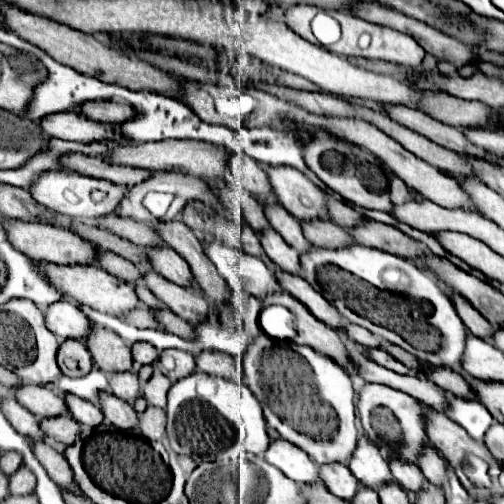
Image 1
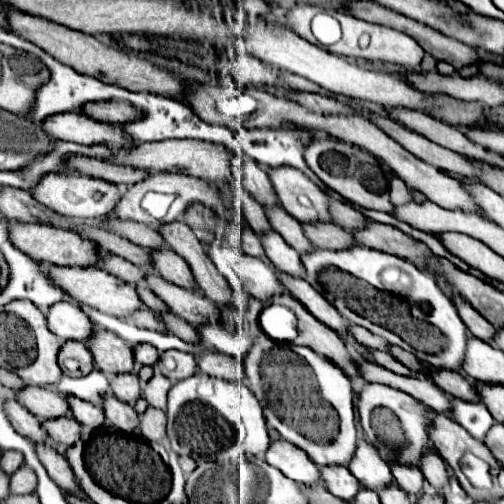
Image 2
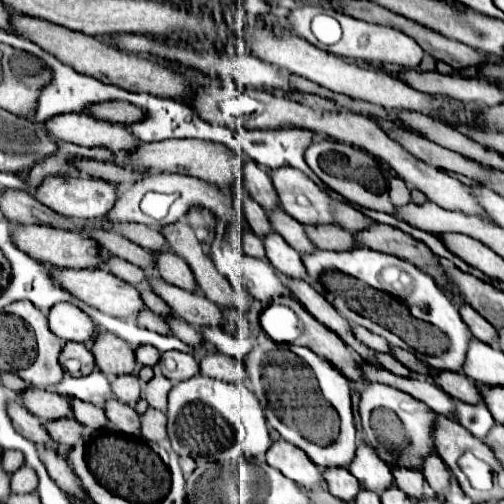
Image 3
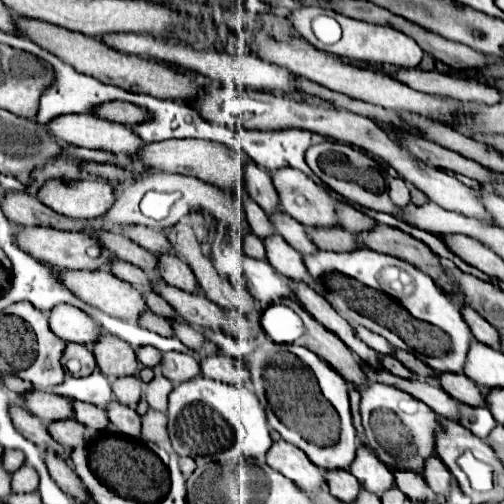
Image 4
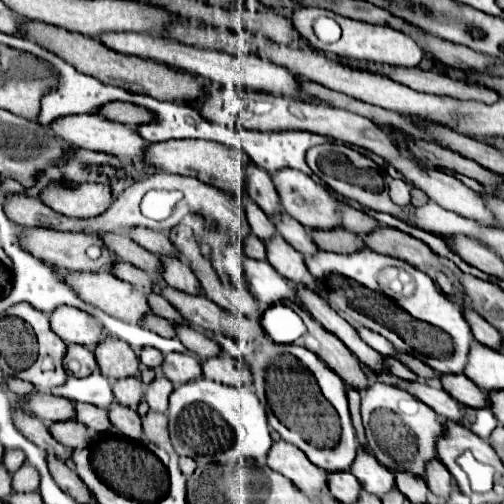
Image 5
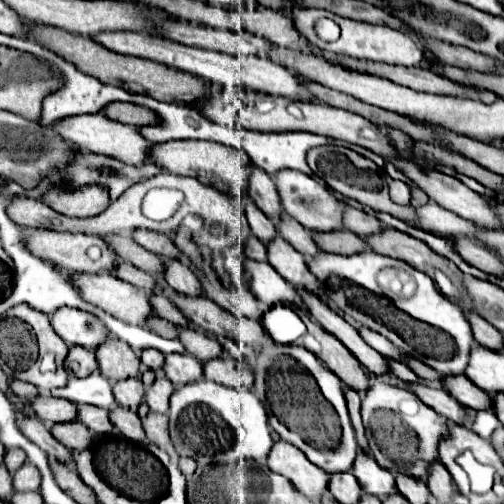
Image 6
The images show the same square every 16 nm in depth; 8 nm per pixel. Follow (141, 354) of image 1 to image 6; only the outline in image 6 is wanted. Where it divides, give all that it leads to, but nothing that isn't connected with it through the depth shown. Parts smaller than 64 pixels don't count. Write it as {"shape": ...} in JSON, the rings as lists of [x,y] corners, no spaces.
{"shape":[[[148,348],[148,350],[144,350],[142,352],[142,356],[140,356],[140,360],[142,360],[142,364],[144,366],[148,366],[150,370],[160,370],[162,366],[164,366],[164,356],[158,352],[158,350],[152,350],[152,348]]]}

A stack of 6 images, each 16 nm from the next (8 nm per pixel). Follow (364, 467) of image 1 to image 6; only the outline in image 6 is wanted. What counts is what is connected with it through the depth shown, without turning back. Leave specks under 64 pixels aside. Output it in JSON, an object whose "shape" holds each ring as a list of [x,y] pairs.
{"shape":[[[360,452],[360,456],[356,458],[352,474],[356,476],[358,484],[362,486],[362,490],[366,494],[374,494],[374,496],[382,498],[382,496],[396,492],[394,476],[388,470],[380,468],[376,464],[376,460],[372,456],[366,456],[364,452]]]}

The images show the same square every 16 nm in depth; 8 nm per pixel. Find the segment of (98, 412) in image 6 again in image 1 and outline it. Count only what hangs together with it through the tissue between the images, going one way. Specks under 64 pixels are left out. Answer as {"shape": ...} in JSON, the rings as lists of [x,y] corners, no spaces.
{"shape":[[[66,396],[66,404],[68,404],[68,410],[74,416],[74,420],[78,420],[80,424],[98,428],[104,422],[102,410],[88,400],[80,400],[78,396]]]}

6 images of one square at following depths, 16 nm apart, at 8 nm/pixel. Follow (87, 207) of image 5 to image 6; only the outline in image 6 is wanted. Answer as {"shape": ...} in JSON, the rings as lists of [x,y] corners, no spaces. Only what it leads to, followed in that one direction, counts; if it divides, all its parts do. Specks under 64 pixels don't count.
{"shape":[[[88,186],[82,190],[50,190],[44,202],[60,214],[90,218],[104,212],[104,208],[110,204],[110,198],[104,188]]]}

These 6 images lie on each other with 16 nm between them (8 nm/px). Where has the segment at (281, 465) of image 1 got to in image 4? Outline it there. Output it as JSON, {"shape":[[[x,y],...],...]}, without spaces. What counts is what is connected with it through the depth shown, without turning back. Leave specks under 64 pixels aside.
{"shape":[[[286,440],[274,442],[272,448],[268,450],[266,458],[268,458],[270,468],[274,468],[280,474],[284,474],[286,478],[290,478],[308,496],[314,496],[326,482],[324,470],[316,468],[316,464],[312,464],[308,460],[308,456],[304,456],[304,452],[300,452],[300,448],[288,444]]]}

